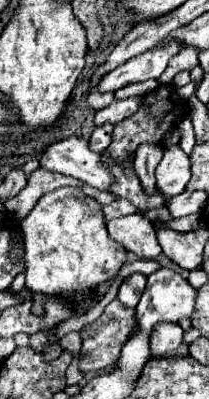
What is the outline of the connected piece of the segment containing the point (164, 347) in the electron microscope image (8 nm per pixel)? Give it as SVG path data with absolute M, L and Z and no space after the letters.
M157 325L151 335L153 357L175 355L175 349L183 343L183 329L179 325Z

